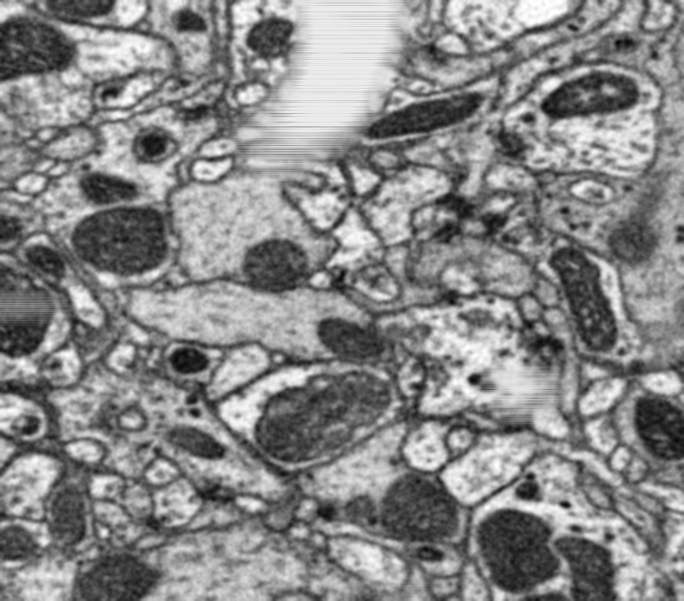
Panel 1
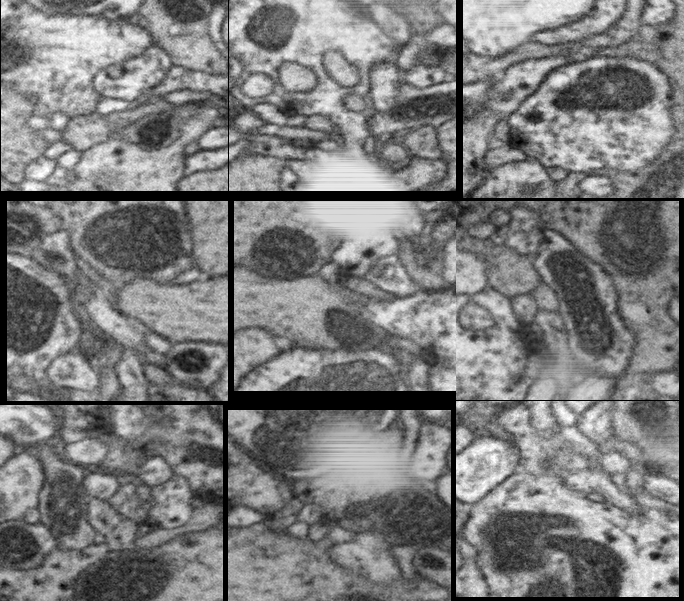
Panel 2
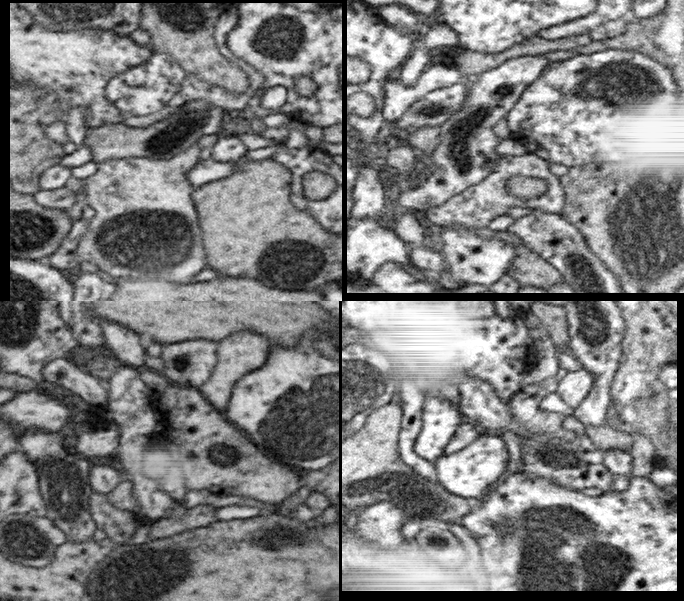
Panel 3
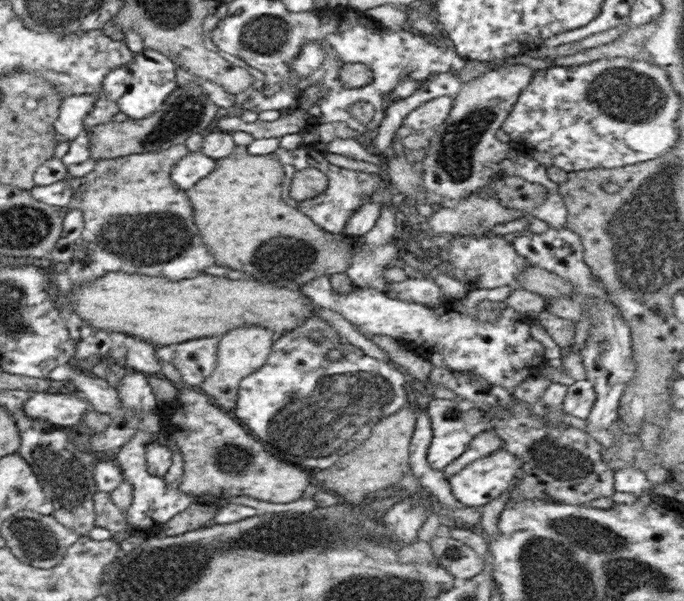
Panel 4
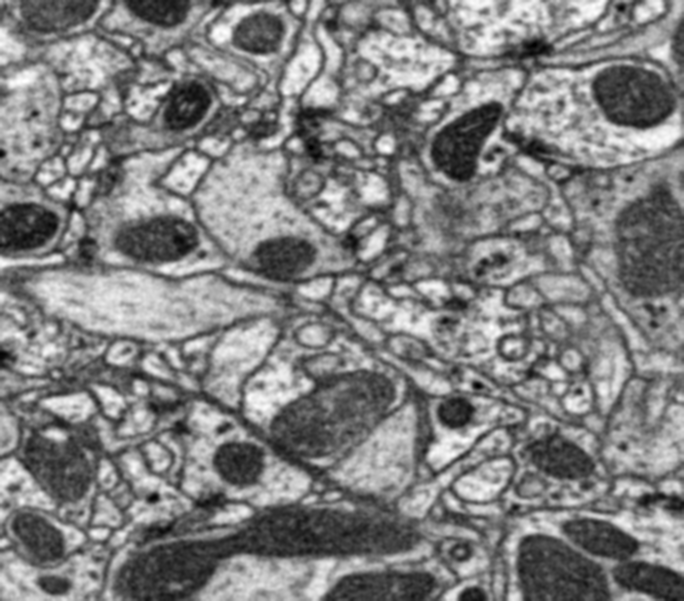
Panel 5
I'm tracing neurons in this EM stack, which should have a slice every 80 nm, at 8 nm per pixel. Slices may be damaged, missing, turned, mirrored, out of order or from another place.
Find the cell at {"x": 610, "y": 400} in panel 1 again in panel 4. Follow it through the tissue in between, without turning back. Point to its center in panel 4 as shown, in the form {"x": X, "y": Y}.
{"x": 580, "y": 396}

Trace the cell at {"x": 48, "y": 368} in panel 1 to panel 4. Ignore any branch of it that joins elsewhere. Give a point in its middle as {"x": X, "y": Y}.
{"x": 103, "y": 399}

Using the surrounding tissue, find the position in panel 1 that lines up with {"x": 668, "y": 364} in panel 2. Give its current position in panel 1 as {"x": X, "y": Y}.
{"x": 674, "y": 365}

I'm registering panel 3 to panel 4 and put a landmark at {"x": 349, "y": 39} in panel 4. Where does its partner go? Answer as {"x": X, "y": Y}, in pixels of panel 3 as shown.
{"x": 353, "y": 31}

